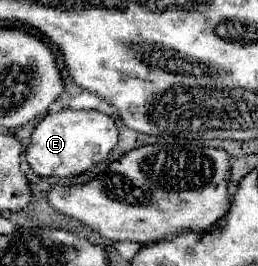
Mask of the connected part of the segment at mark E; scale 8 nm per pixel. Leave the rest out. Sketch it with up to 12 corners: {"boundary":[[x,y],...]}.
{"boundary":[[48,112],[26,160],[38,176],[74,176],[118,142],[112,116]]}

